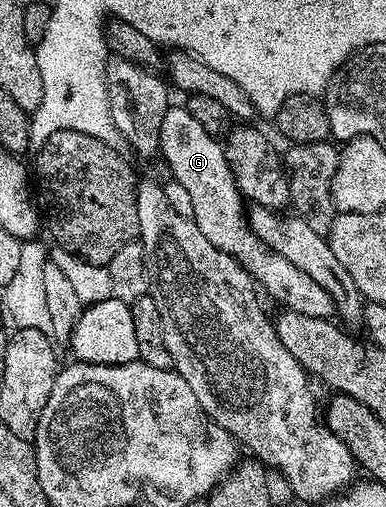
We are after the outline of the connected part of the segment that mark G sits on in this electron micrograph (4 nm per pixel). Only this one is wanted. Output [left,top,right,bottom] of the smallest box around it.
[158,106,335,320]

